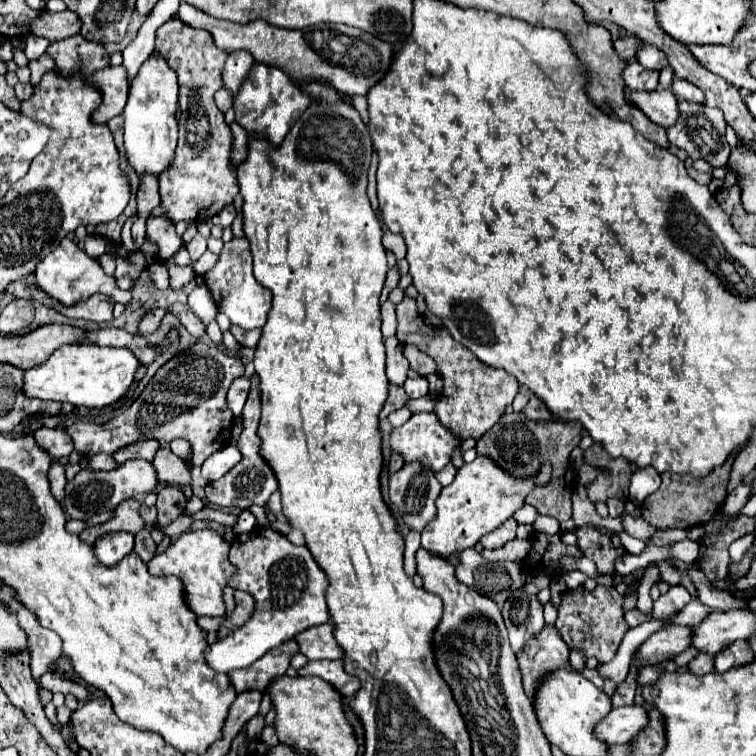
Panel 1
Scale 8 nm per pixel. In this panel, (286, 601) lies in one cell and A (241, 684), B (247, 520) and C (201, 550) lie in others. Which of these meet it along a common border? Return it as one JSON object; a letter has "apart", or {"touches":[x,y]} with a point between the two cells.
{"A":{"touches":[261,657]},"B":{"touches":[247,533]},"C":{"touches":[232,564]}}

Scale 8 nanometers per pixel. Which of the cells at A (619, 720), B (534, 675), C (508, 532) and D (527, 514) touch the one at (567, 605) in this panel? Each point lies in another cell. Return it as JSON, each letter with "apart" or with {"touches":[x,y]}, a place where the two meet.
{"A":"apart","B":{"touches":[562,637]},"C":"apart","D":"apart"}

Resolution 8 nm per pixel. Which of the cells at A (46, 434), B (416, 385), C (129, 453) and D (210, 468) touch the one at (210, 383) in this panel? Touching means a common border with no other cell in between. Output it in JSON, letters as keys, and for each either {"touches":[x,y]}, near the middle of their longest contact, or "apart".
{"A":{"touches":[70,436]},"B":"apart","C":{"touches":[138,441]},"D":{"touches":[213,453]}}

